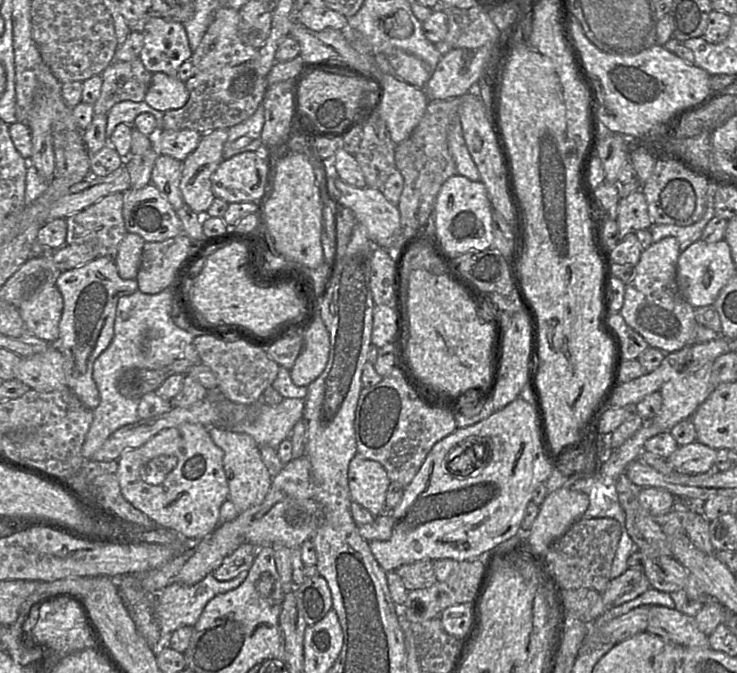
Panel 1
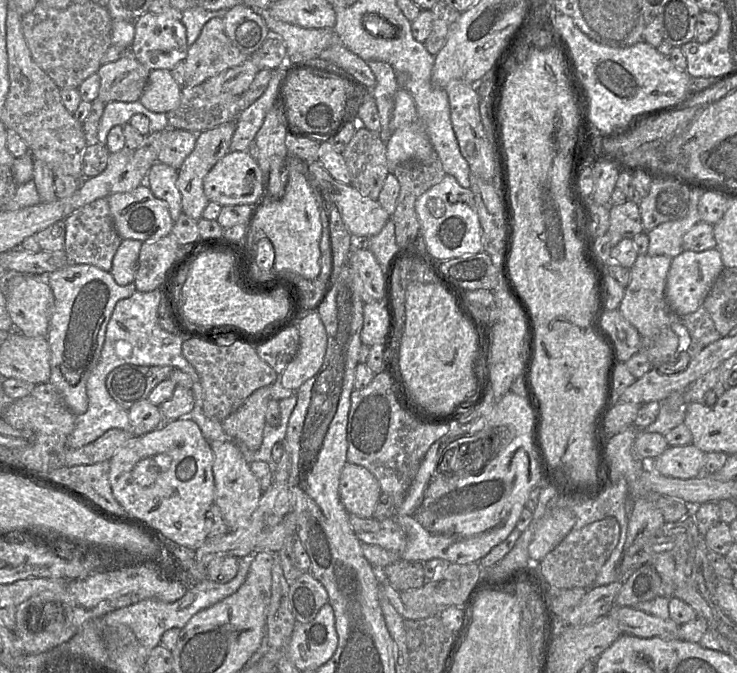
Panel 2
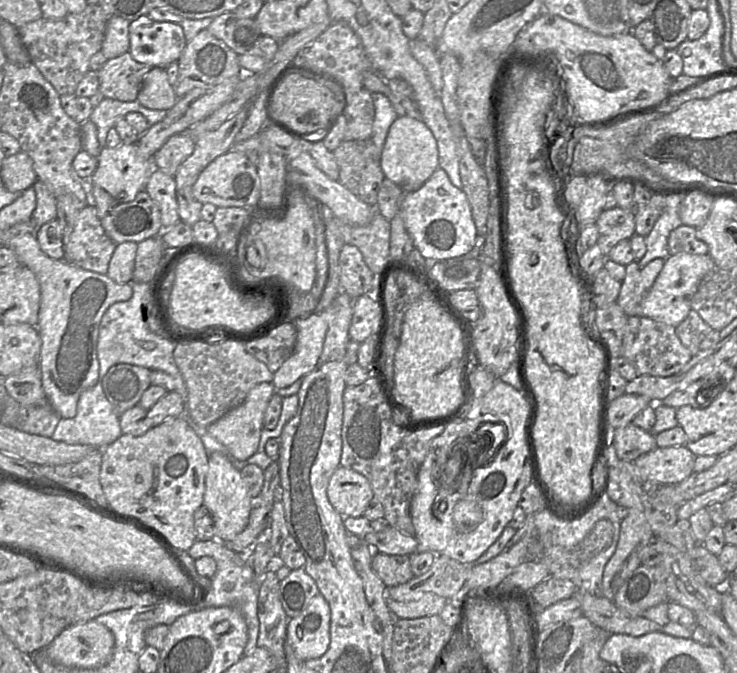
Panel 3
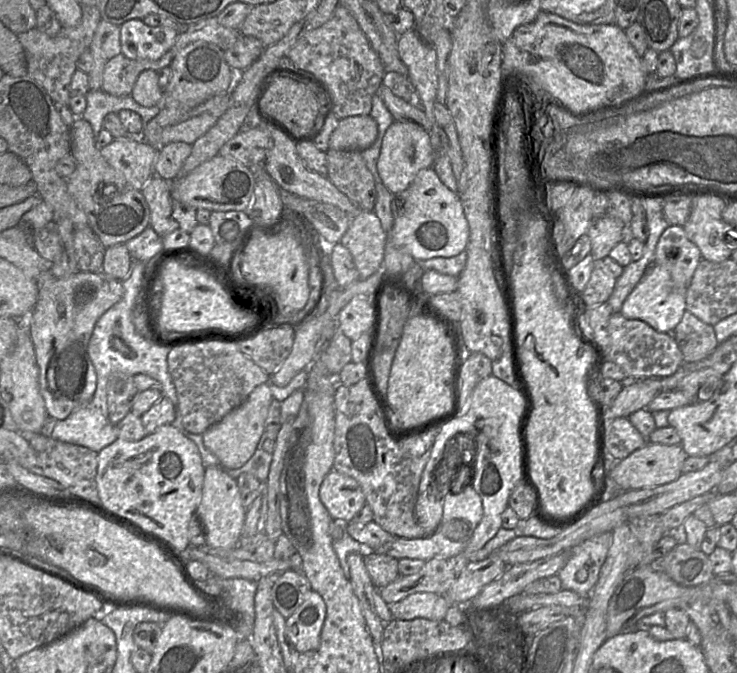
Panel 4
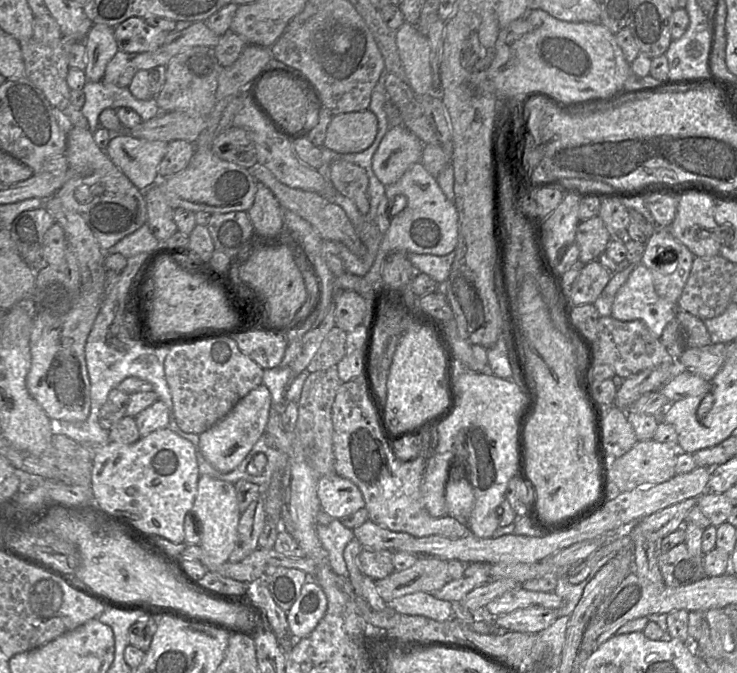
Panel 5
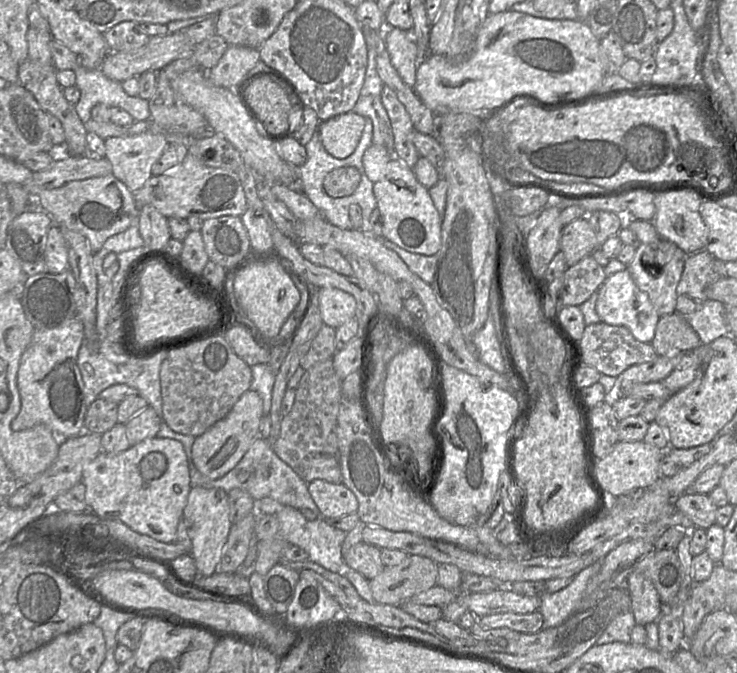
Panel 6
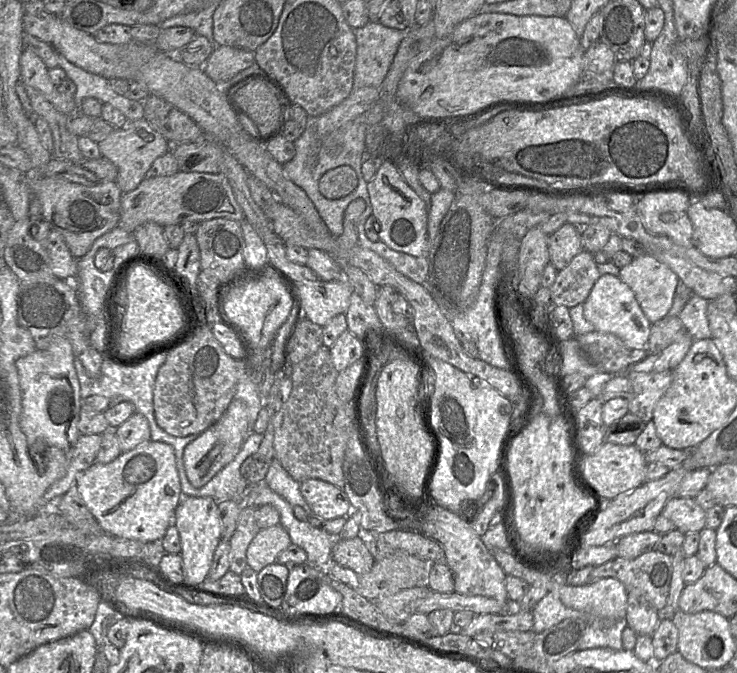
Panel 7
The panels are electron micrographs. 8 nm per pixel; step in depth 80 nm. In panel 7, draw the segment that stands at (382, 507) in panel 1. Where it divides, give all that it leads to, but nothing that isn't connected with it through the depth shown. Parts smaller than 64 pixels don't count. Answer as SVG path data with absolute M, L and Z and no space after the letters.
M320 479L300 483L300 491L313 515L333 519L350 515L352 506L344 489Z

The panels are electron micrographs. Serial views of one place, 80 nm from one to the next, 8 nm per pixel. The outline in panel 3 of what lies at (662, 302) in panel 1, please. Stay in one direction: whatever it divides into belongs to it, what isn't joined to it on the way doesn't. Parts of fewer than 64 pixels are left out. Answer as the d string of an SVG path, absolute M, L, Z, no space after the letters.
M654 259L641 268L633 261L626 268L626 277L622 281L617 304L629 316L639 314L639 306L664 267L664 259Z

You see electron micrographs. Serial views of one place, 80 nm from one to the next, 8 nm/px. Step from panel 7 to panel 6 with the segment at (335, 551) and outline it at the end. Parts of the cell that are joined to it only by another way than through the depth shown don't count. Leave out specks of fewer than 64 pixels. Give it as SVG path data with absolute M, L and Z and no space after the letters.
M361 541L351 547L346 554L343 554L343 560L348 567L370 580L385 568L381 560L380 550L374 545Z

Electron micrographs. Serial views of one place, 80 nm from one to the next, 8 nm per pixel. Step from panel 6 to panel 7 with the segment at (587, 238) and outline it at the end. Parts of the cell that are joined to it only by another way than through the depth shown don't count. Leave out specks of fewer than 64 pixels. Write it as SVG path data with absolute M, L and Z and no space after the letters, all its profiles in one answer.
M566 223L548 238L550 263L561 271L571 260L583 251L581 228L572 223Z

